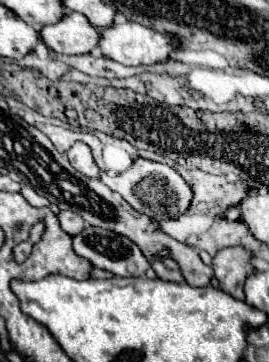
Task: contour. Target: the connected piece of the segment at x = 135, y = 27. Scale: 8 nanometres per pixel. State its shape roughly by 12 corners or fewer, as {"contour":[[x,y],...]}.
{"contour":[[135,22],[101,30],[111,60],[139,66],[171,60],[181,40]]}

